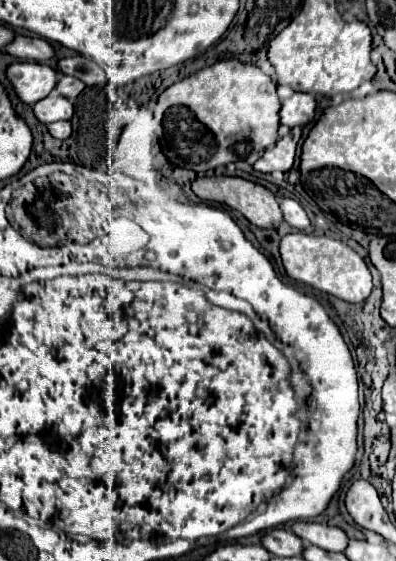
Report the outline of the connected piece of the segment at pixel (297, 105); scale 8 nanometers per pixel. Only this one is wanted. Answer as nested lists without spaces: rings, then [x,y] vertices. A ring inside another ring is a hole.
[[[295,92],[291,98],[287,98],[281,106],[281,124],[293,128],[293,126],[305,126],[315,116],[315,96],[307,92]]]

